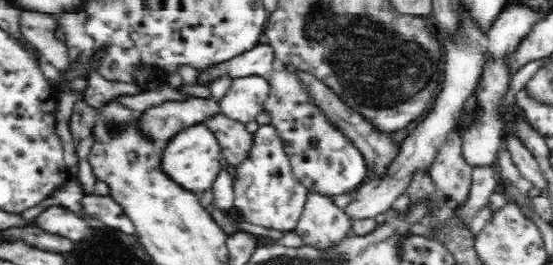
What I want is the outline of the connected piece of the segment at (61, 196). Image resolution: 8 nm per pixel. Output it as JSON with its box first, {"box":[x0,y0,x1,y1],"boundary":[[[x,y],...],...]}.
{"box":[19,178,105,227],"boundary":[[[70,178],[69,181],[61,185],[57,191],[54,191],[51,197],[43,199],[39,205],[35,205],[35,207],[31,207],[31,209],[27,209],[27,211],[21,211],[21,213],[19,213],[19,217],[23,217],[27,223],[32,223],[33,219],[35,219],[35,217],[37,217],[47,207],[59,204],[73,210],[83,219],[87,219],[91,227],[105,227],[103,220],[84,213],[82,206],[82,199],[84,197],[85,195],[83,190],[80,188],[80,184],[73,178]]]}

